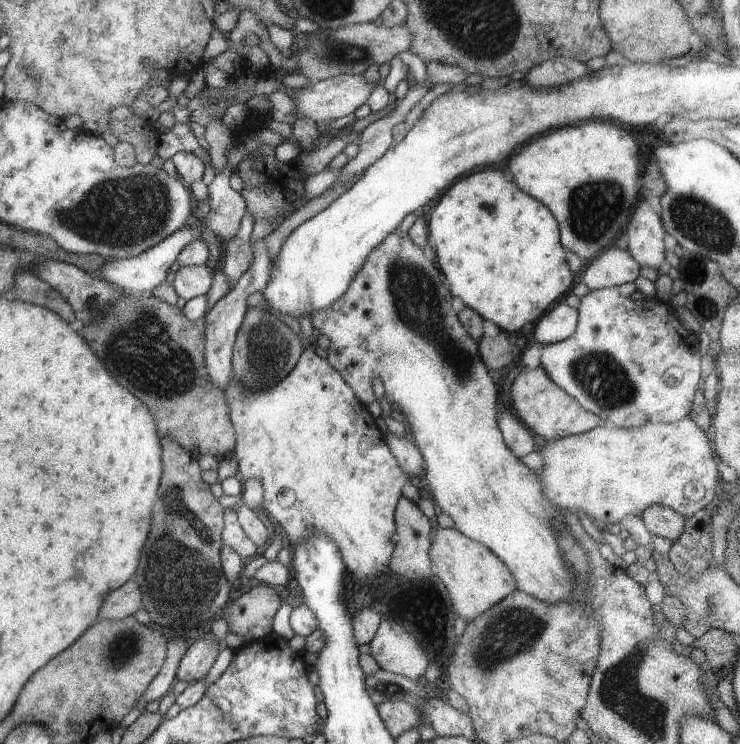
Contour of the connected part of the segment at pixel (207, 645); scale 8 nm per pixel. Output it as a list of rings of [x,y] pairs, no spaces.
[[[212,632],[200,636],[179,663],[176,681],[190,683],[206,677],[220,654],[220,648],[220,640]]]

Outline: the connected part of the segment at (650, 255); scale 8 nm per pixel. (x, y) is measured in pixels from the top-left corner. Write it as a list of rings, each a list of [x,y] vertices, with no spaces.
[[[641,200],[628,222],[628,252],[642,267],[660,270],[664,258],[664,226],[660,218],[650,210],[648,202]]]

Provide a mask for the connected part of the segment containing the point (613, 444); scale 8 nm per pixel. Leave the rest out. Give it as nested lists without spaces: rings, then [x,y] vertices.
[[[685,417],[684,420],[675,421],[674,423],[648,422],[642,427],[635,428],[614,427],[601,424],[599,427],[592,428],[592,430],[581,434],[564,436],[562,439],[554,441],[539,441],[536,450],[542,454],[542,459],[544,459],[543,469],[536,472],[536,474],[540,483],[543,485],[543,492],[547,500],[556,507],[562,508],[564,512],[570,512],[576,515],[584,513],[584,515],[590,517],[597,525],[603,527],[609,523],[620,523],[620,520],[622,520],[624,516],[643,514],[645,512],[644,508],[647,510],[652,505],[663,505],[672,508],[685,518],[692,517],[696,512],[704,509],[704,506],[708,506],[708,504],[714,500],[714,496],[716,496],[716,486],[718,486],[718,480],[720,480],[718,462],[716,462],[716,458],[714,458],[714,452],[712,452],[712,448],[710,448],[710,442],[708,442],[704,430],[690,417]]]

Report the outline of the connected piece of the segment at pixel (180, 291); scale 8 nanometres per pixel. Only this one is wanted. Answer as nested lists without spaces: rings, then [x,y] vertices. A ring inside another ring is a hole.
[[[182,265],[172,282],[178,297],[188,301],[207,294],[212,286],[214,270],[204,265]]]

